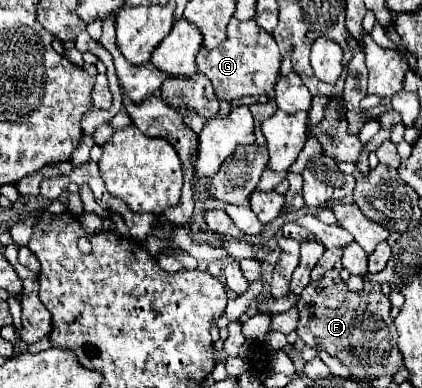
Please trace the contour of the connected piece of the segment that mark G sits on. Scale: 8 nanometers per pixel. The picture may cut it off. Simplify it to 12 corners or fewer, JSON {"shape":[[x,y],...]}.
{"shape":[[255,20],[201,46],[197,70],[219,100],[267,94],[279,46]]}

